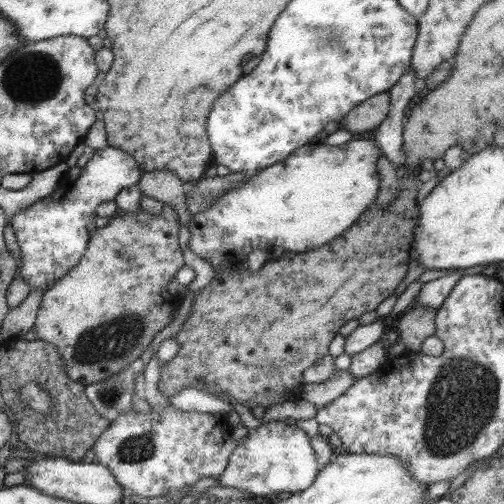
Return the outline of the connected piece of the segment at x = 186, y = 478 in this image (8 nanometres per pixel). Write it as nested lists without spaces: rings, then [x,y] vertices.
[[[172,404],[162,408],[150,406],[147,414],[128,411],[116,418],[92,449],[100,464],[107,466],[129,492],[154,498],[194,486],[205,477],[220,477],[239,446],[232,432],[233,427],[220,414],[180,411]]]

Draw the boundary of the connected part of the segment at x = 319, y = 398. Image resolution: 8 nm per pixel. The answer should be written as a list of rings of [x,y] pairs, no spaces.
[[[336,370],[326,381],[305,384],[299,399],[312,402],[320,410],[340,398],[351,388],[355,379],[348,370]]]

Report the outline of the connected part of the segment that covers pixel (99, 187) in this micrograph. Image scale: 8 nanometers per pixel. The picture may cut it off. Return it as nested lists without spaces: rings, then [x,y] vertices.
[[[107,146],[92,152],[83,167],[73,166],[64,172],[55,192],[40,202],[18,211],[9,220],[20,247],[20,277],[32,291],[51,288],[51,284],[66,277],[87,253],[89,219],[104,202],[114,201],[123,190],[137,184],[141,168],[127,151]]]

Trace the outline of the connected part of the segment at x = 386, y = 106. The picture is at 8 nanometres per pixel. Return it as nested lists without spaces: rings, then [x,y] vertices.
[[[383,92],[361,102],[338,122],[349,132],[366,132],[377,128],[387,117],[391,105],[391,95]]]

